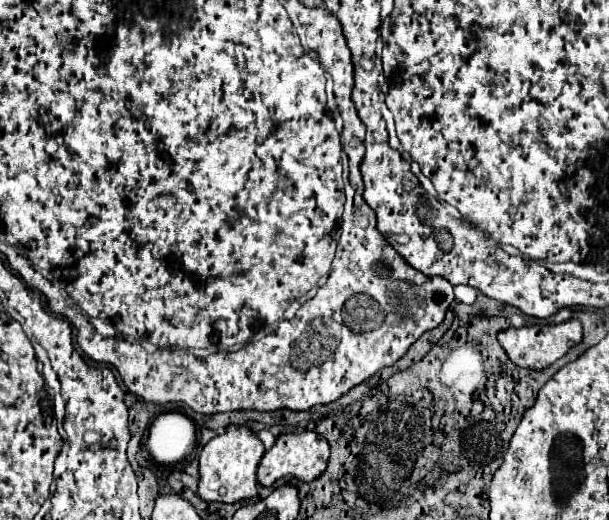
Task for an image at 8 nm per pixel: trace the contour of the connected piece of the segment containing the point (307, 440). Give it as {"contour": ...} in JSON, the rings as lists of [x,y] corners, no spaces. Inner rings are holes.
{"contour":[[[286,432],[286,434],[278,436],[276,444],[270,450],[266,450],[266,454],[262,456],[260,466],[258,466],[258,482],[264,486],[272,486],[278,478],[286,478],[286,476],[296,476],[302,482],[310,482],[326,470],[328,458],[330,458],[330,444],[326,442],[326,438],[322,434]]]}

